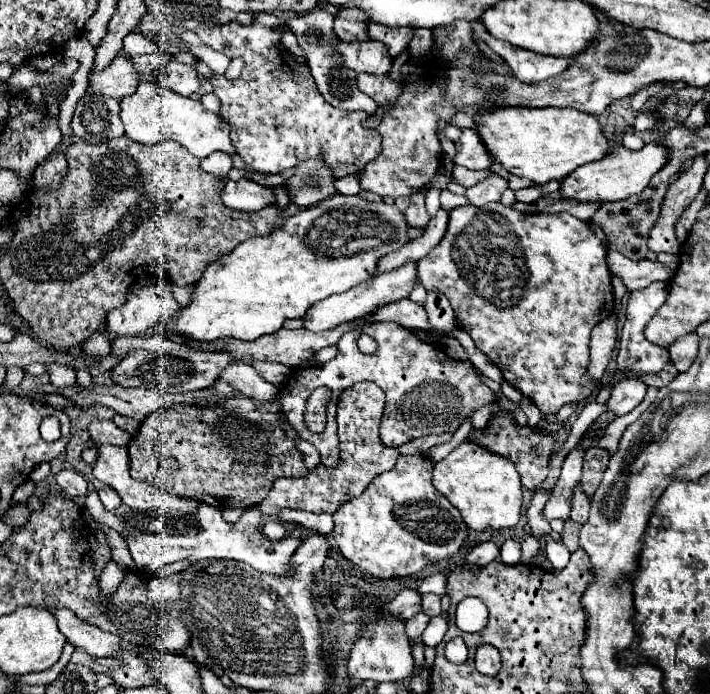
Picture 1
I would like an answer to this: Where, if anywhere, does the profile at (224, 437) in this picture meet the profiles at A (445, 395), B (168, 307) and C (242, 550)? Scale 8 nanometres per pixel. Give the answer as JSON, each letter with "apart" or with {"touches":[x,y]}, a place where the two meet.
{"A":{"touches":[281,406]},"B":"apart","C":{"touches":[211,504]}}

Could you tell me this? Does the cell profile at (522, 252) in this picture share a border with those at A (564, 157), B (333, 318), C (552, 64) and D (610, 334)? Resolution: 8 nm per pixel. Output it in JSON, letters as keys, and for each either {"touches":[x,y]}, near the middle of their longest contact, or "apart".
{"A":"apart","B":{"touches":[416,270]},"C":"apart","D":{"touches":[589,349]}}

